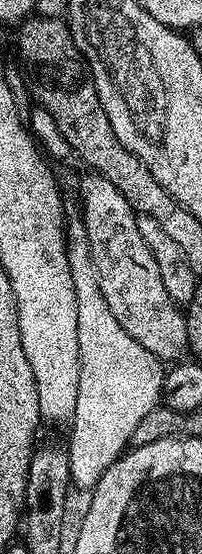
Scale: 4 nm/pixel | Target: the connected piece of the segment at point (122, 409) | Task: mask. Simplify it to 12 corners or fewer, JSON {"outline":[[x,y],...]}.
{"outline":[[63,200],[80,389],[70,482],[93,492],[163,402],[164,363],[100,293]]}

